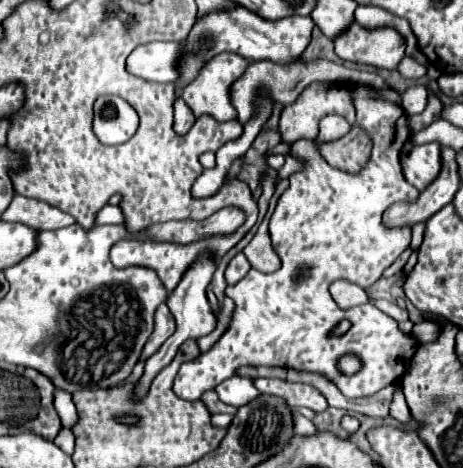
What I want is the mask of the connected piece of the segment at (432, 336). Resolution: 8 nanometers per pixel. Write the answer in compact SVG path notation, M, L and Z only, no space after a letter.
M420 322L415 324L412 329L412 336L419 340L419 343L434 342L440 336L440 324L436 322Z

